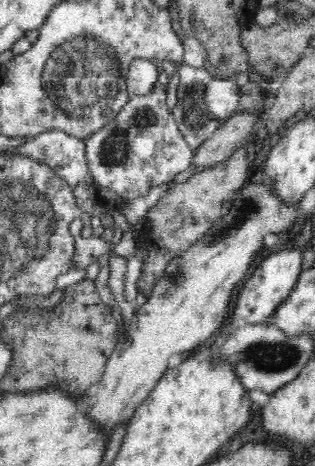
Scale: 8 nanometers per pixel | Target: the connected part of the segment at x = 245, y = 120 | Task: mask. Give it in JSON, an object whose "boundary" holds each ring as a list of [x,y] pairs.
{"boundary":[[[240,111],[222,121],[220,127],[195,150],[196,154],[191,159],[194,174],[227,160],[239,145],[252,139],[255,125],[256,115]]]}

